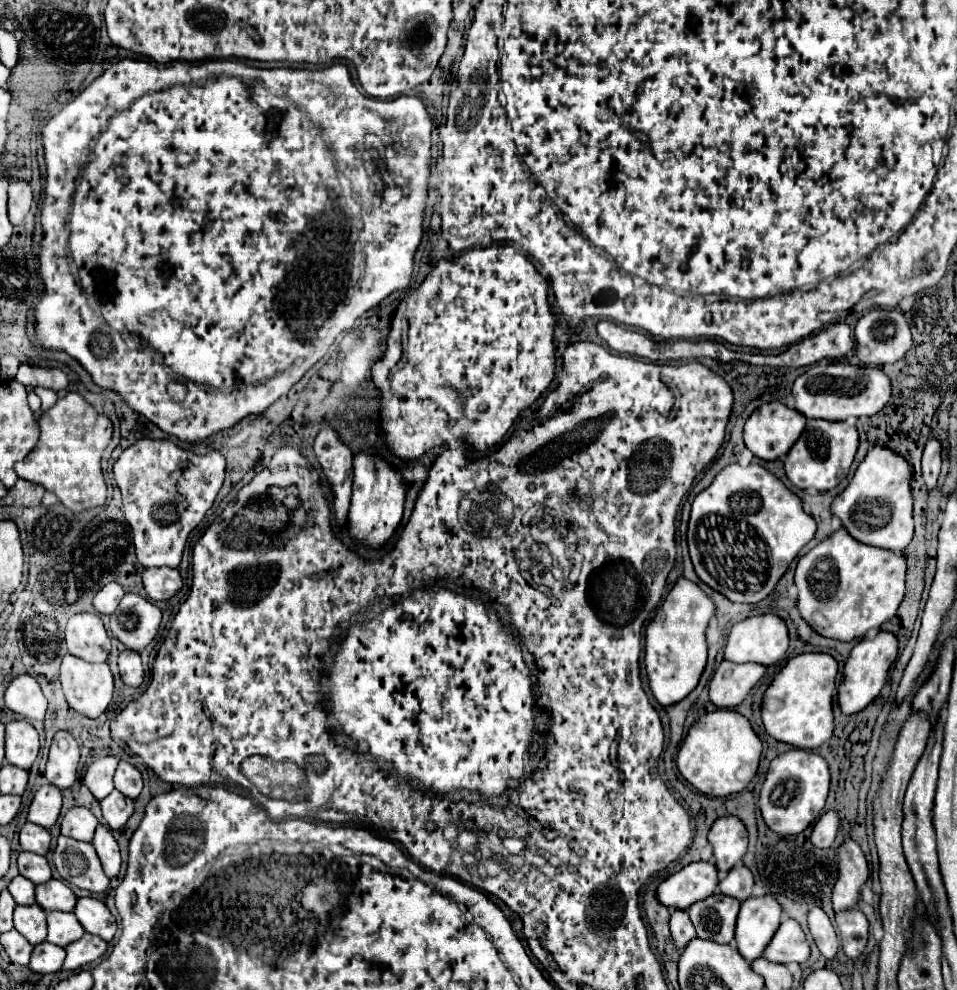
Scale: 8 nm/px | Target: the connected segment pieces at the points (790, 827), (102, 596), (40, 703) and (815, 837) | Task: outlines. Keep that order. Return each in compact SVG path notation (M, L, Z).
M790 749L778 755L768 769L766 781L760 791L760 811L766 825L780 835L798 835L824 809L830 791L830 769L824 757L806 749Z
M110 581L110 583L106 583L98 593L96 593L96 597L94 597L94 607L96 607L96 611L98 613L102 613L102 615L110 615L112 611L116 611L116 607L118 607L118 603L120 603L120 599L124 597L124 587L120 585L120 583L116 583L116 581Z
M20 675L6 689L6 707L28 721L42 721L46 713L46 697L34 677Z
M830 809L826 811L814 825L814 831L810 835L812 843L820 849L828 849L832 847L836 835L838 835L838 829L840 829L840 815L836 809Z

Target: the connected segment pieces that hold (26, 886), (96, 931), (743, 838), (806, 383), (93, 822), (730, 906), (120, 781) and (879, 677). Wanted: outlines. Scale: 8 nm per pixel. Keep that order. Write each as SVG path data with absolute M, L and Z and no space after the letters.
M22 875L12 879L12 883L8 885L8 891L12 893L12 897L14 897L14 901L18 905L32 905L32 903L36 903L34 901L34 883L28 881Z
M82 897L76 903L74 915L86 933L92 933L104 941L110 941L116 933L116 919L108 911L108 907L96 897Z
M724 815L714 821L708 841L714 847L718 871L730 871L746 853L748 847L748 829L734 815Z
M850 363L812 365L792 385L796 409L808 419L846 421L852 417L870 417L890 401L890 379L880 367L860 367Z
M74 807L74 809L70 809L64 815L62 823L60 823L62 833L66 837L80 839L80 841L90 841L94 837L96 825L98 825L98 819L86 807Z
M720 891L712 893L708 899L696 901L688 909L698 937L716 943L732 943L738 911L740 901L728 895L720 895Z
M120 761L120 765L114 774L114 785L122 795L136 799L142 791L142 773L134 765Z
M878 631L874 637L866 637L854 645L844 667L844 679L838 687L838 703L842 713L852 715L862 711L882 691L888 679L888 671L896 661L896 657L898 657L898 639L890 631Z

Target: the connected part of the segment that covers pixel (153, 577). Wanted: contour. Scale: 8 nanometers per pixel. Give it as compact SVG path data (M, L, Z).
M152 567L144 569L144 589L150 599L156 601L166 601L172 595L176 595L182 587L182 577L178 569L168 569L168 567Z

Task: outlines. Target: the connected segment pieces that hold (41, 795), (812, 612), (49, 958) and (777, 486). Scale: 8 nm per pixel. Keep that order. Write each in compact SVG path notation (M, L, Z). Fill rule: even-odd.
M42 785L32 799L28 821L44 829L50 829L58 821L60 807L62 807L62 791L54 785Z
M840 527L798 559L796 585L802 617L824 637L852 641L896 615L906 593L906 557L868 547Z
M44 941L44 943L34 947L28 967L34 973L54 973L54 971L62 969L64 957L66 957L64 947L58 947L58 945L52 945L52 943Z
M728 465L716 475L714 483L692 501L688 547L694 569L704 583L726 595L730 601L758 603L774 589L798 551L814 537L814 531L816 521L804 513L800 497L794 495L774 473L762 465Z

